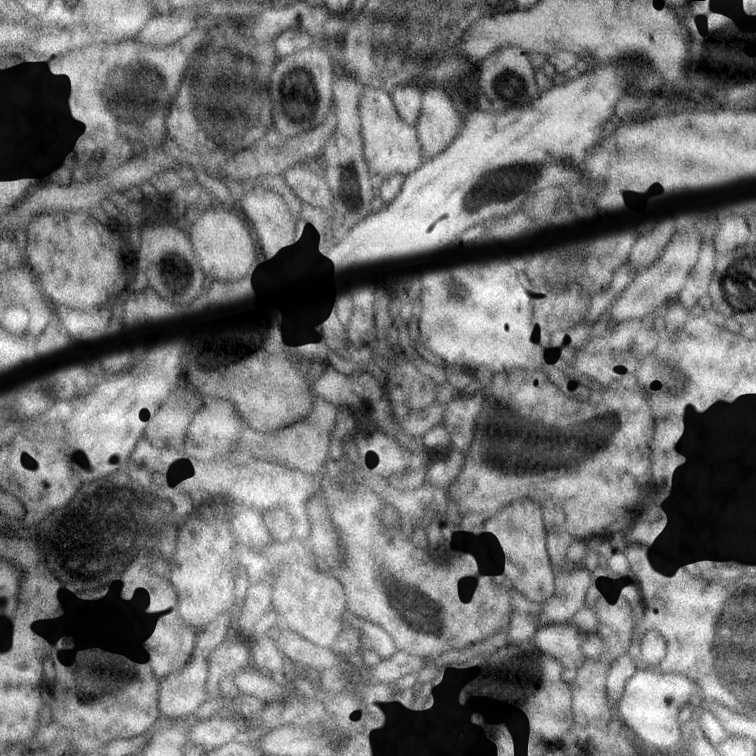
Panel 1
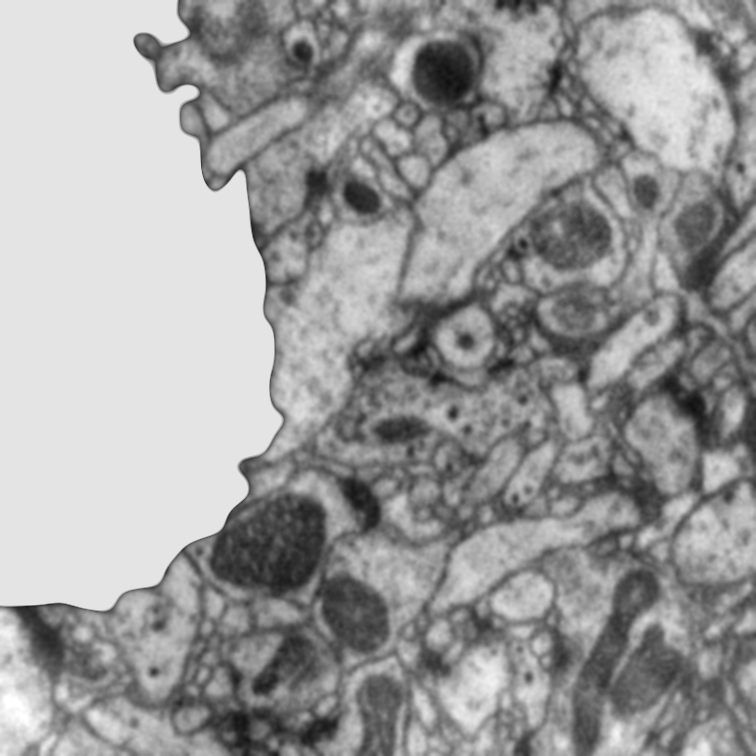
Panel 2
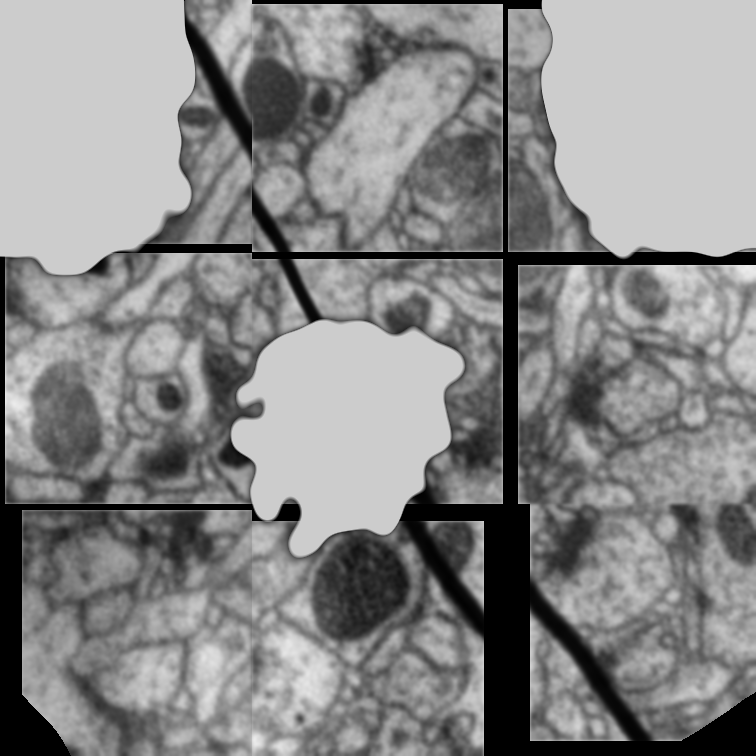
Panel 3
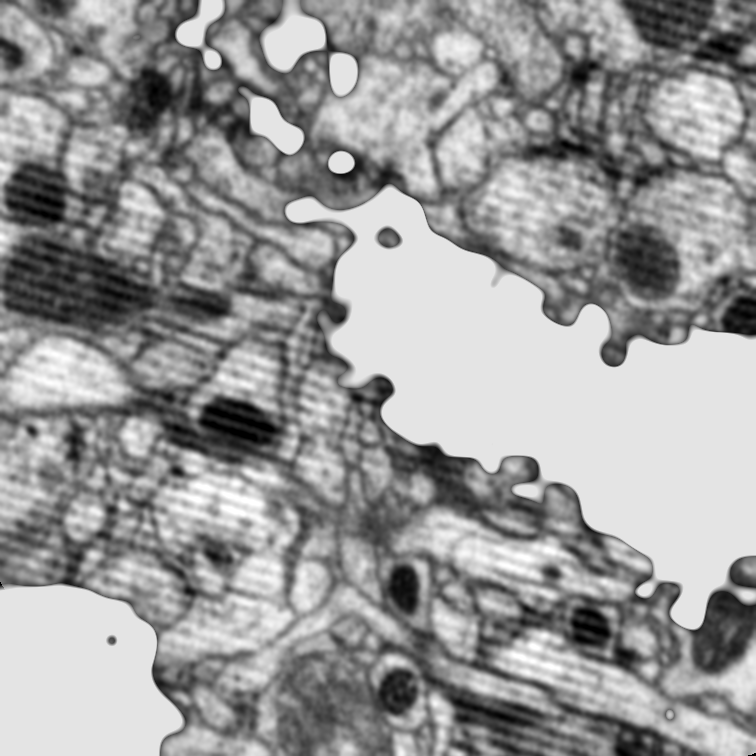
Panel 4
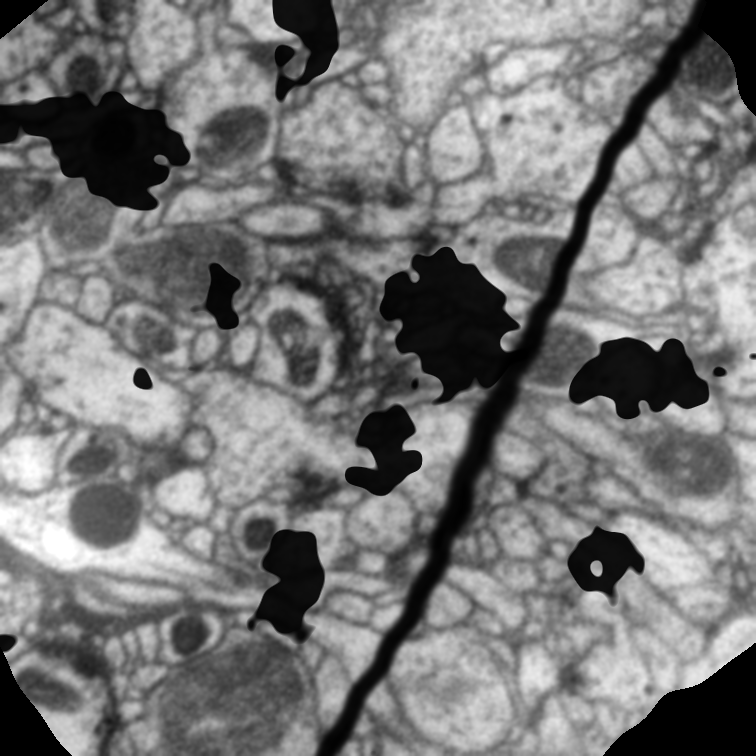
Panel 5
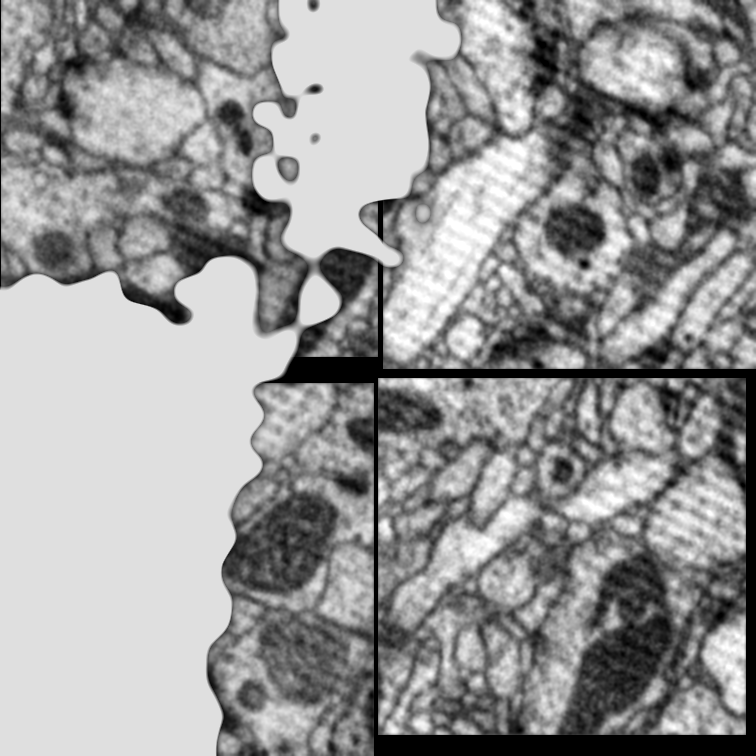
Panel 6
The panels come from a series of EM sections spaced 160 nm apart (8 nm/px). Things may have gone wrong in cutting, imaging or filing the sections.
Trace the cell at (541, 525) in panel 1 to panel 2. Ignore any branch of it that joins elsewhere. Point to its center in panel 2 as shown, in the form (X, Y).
(527, 596)

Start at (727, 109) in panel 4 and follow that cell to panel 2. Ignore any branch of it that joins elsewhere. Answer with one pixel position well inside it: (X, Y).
(732, 537)

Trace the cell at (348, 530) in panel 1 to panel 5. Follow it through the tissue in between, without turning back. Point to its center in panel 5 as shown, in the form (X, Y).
(544, 139)

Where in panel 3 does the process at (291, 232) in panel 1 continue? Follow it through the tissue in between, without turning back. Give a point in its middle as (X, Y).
(171, 304)

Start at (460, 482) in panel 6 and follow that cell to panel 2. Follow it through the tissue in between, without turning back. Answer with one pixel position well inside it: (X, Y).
(490, 478)

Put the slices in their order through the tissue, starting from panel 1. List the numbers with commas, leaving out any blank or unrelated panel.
1, 4, 5, 3, 2, 6

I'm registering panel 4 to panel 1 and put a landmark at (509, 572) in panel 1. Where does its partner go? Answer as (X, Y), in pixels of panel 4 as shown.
(446, 139)

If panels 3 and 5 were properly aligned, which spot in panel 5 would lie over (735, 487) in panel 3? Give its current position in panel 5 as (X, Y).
(419, 16)

